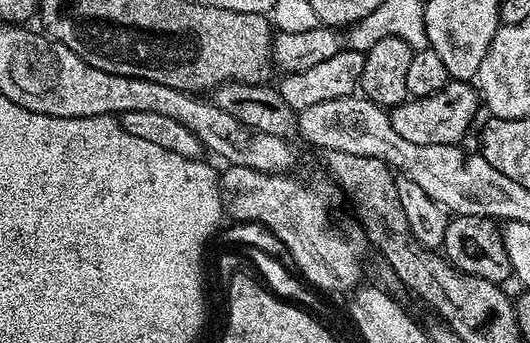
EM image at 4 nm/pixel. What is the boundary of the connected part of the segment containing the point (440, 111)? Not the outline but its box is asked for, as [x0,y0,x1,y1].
[388,79,479,145]

